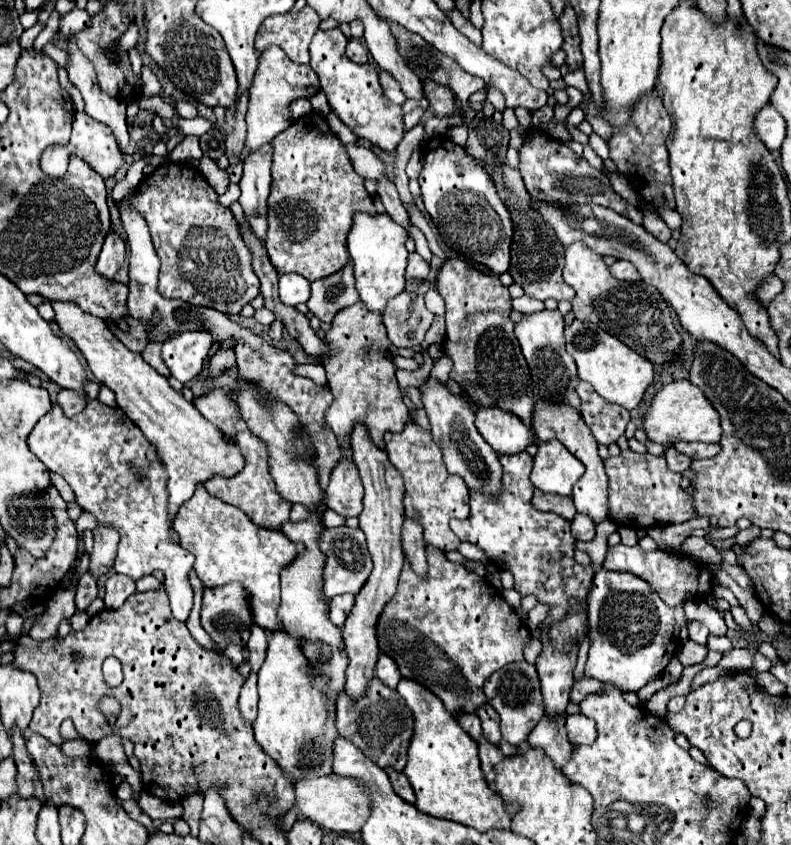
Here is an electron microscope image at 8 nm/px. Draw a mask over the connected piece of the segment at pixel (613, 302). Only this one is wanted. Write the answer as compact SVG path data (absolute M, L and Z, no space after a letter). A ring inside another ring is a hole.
M584 243L568 245L564 249L564 259L564 281L576 291L576 297L572 301L574 319L594 323L606 333L612 333L616 339L620 339L636 353L644 355L654 365L674 359L682 337L670 317L670 305L664 301L656 287L646 285L644 281L628 283L614 279L604 259L588 249Z

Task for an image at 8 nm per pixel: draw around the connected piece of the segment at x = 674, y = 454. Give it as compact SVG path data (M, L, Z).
M668 447L664 457L666 457L666 461L668 461L668 467L670 467L672 471L676 471L676 473L686 471L686 469L690 467L690 463L692 463L692 459L688 459L688 455L680 453L680 451L674 449L674 447Z

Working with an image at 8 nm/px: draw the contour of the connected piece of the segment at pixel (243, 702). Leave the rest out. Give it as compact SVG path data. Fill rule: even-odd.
M250 673L250 677L246 679L246 683L242 685L242 691L240 691L240 697L238 697L238 705L240 705L240 713L242 713L244 721L252 725L256 721L256 713L258 713L256 673Z

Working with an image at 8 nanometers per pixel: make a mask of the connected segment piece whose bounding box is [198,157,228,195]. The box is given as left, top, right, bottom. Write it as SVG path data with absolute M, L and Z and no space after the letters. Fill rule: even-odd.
M202 157L198 169L202 171L202 175L206 177L206 181L212 185L212 189L214 189L218 195L222 195L222 193L226 191L226 187L228 187L226 171L222 171L222 169L216 165L214 159L210 159L210 157Z

